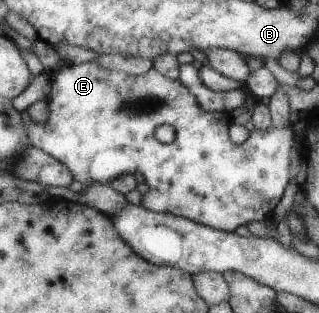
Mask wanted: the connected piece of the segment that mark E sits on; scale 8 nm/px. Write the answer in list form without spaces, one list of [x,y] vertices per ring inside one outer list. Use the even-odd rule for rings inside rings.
[[[88,61],[78,65],[62,64],[49,75],[48,119],[44,126],[32,122],[26,128],[29,144],[67,166],[73,180],[80,182],[83,188],[90,183],[109,183],[117,176],[133,174],[149,186],[140,204],[155,213],[184,217],[229,233],[252,220],[270,218],[290,176],[290,150],[296,140],[290,125],[254,129],[242,144],[235,145],[228,134],[232,123],[228,112],[203,111],[191,90],[178,79],[170,80],[153,68],[139,75],[129,75],[102,68],[96,61]],[[164,123],[172,125],[175,130],[175,138],[168,144],[153,138],[154,128]]]

